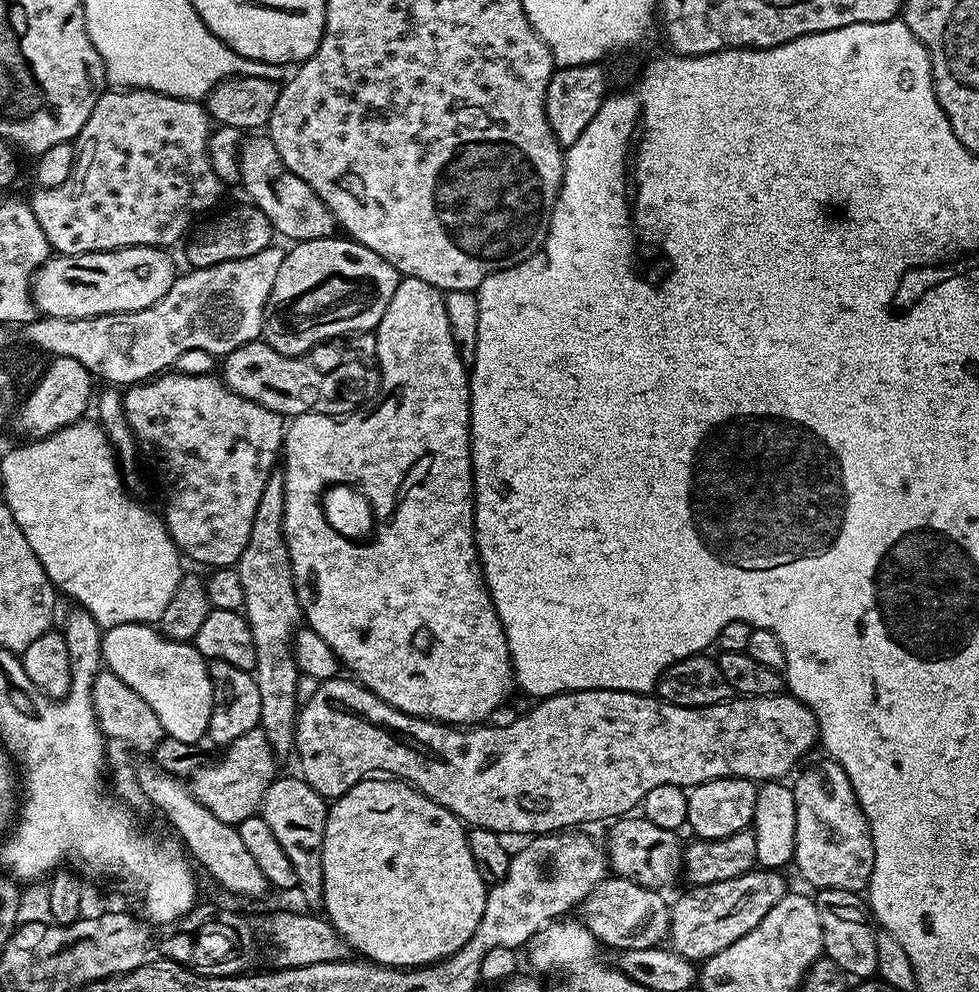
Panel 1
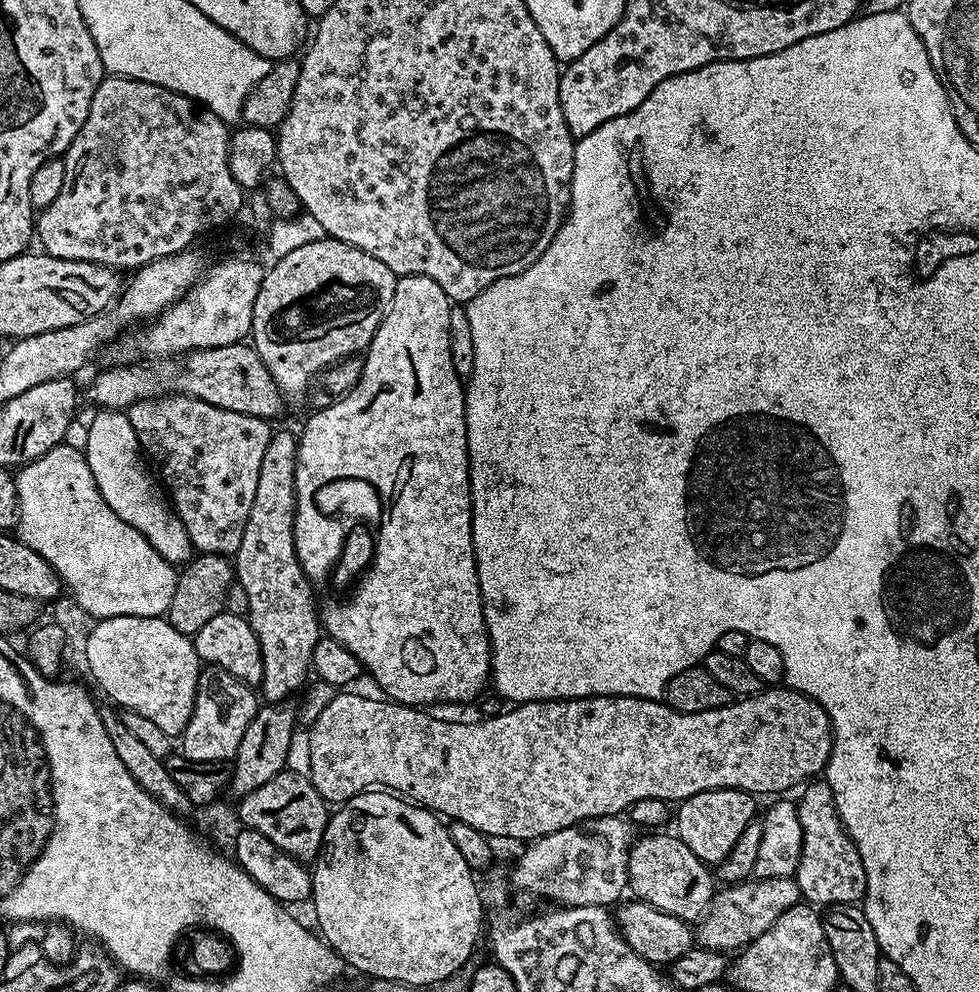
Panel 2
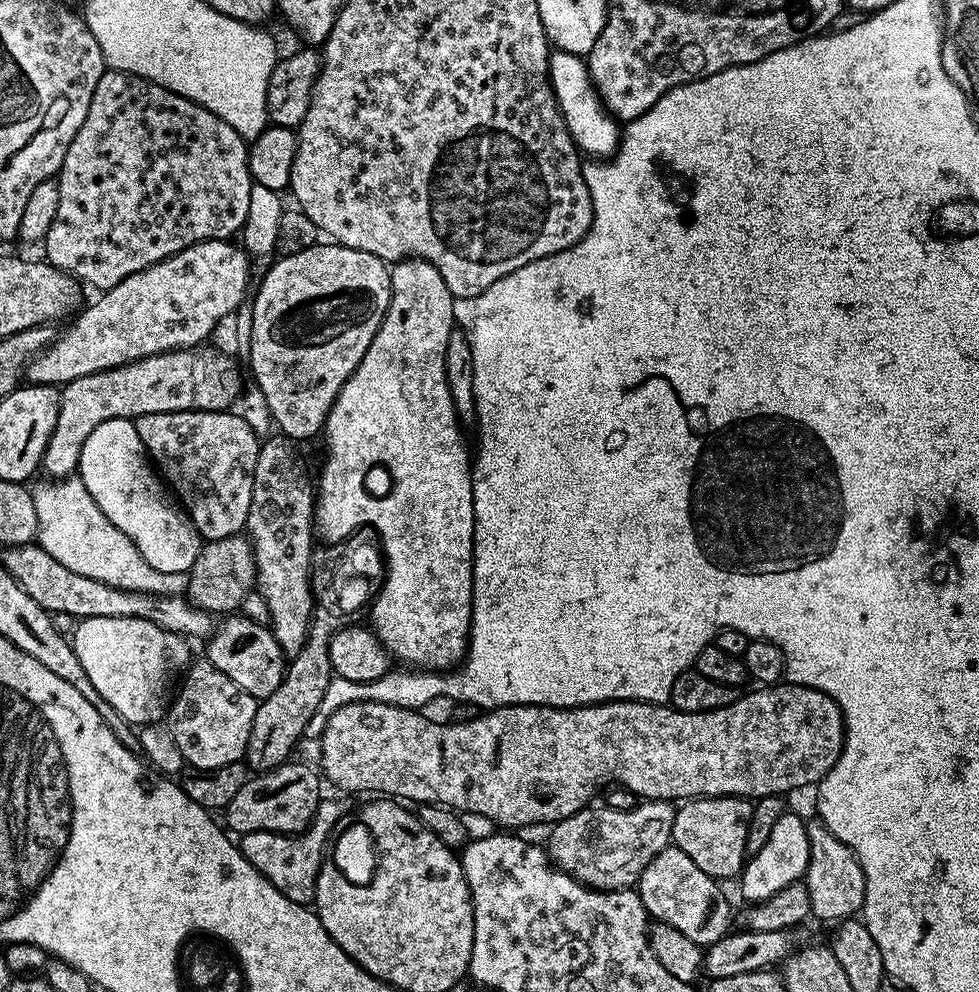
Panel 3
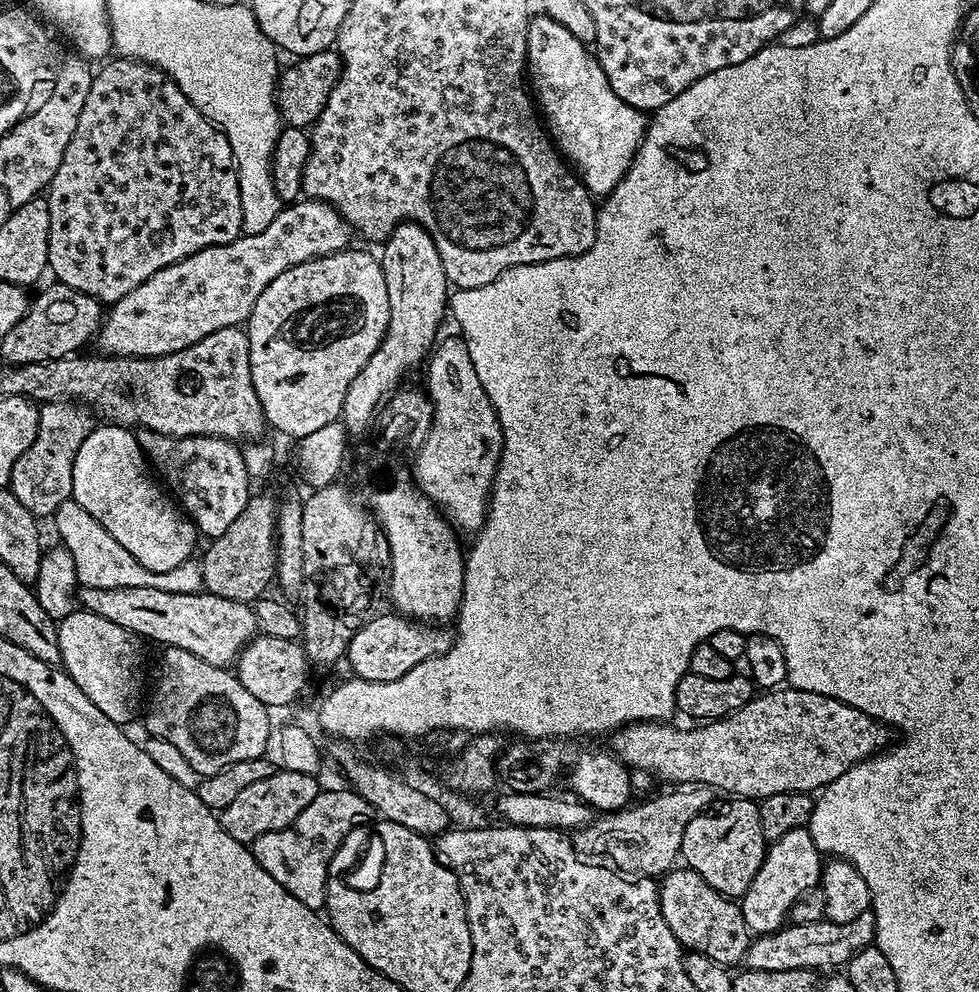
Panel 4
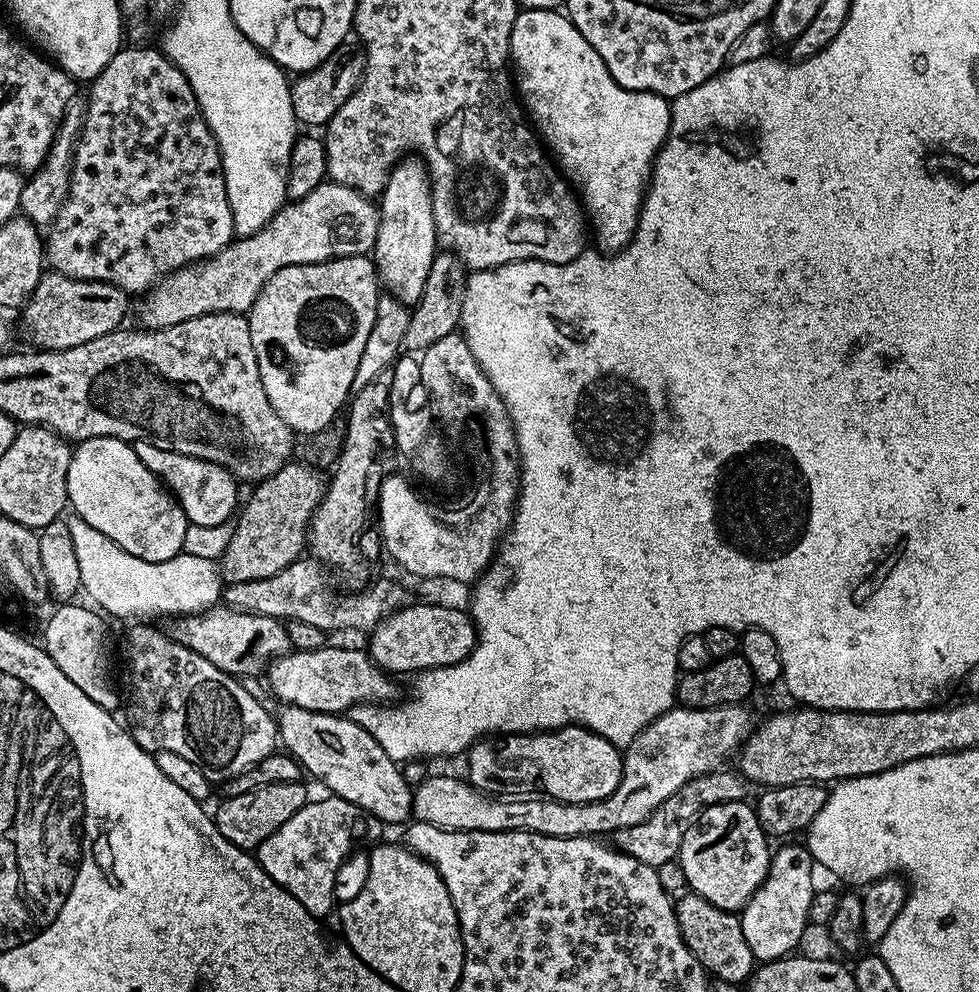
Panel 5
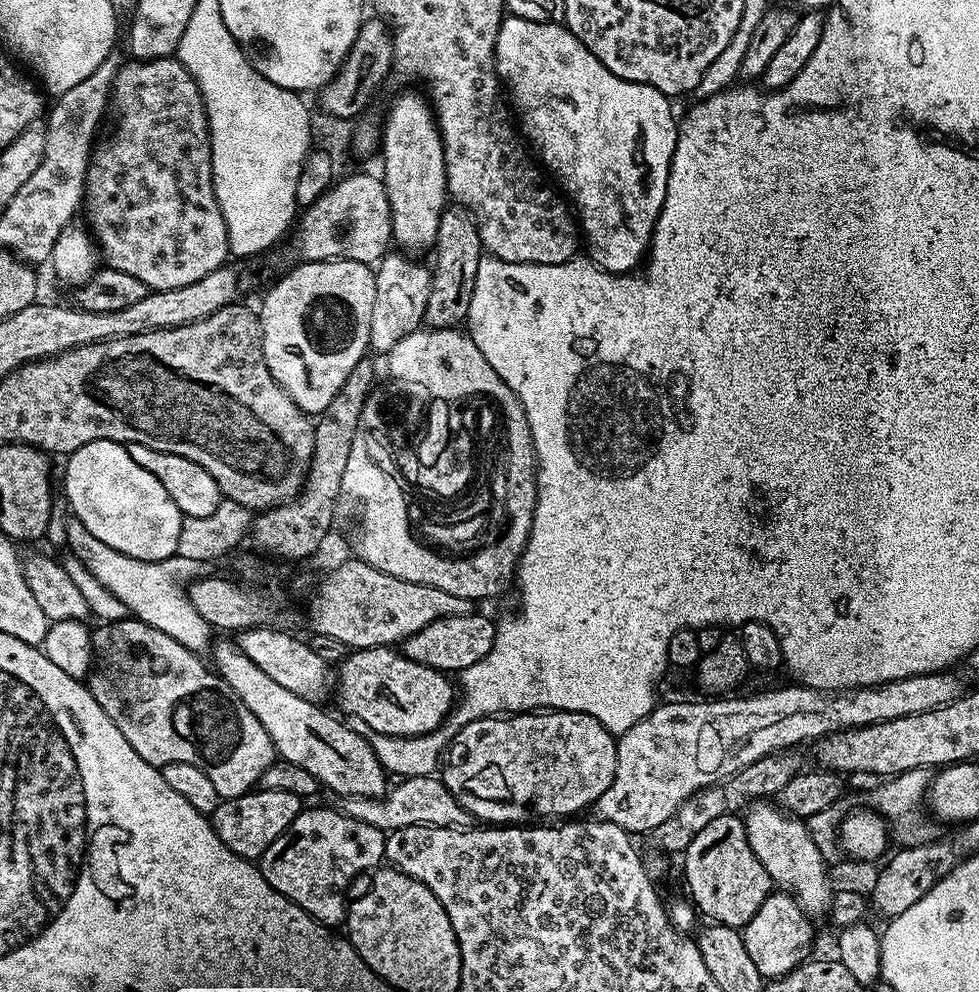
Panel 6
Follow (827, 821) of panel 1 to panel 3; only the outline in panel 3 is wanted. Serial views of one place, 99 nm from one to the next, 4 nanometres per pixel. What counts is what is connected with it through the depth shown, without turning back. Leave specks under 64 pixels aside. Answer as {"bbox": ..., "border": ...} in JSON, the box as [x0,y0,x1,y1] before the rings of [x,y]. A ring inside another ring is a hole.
{"bbox":[803,822,866,922],"border":[[[812,822],[808,824],[808,841],[810,842],[810,862],[804,874],[803,882],[810,890],[812,916],[820,920],[843,922],[853,919],[864,907],[866,878],[858,858],[847,848],[825,824]]]}

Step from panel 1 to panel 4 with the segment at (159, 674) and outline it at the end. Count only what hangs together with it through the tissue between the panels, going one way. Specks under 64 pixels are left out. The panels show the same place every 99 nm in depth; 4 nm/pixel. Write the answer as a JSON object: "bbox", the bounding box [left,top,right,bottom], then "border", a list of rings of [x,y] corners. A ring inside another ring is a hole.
{"bbox":[56,610,142,726],"border":[[[75,610],[67,618],[59,621],[56,633],[58,634],[58,650],[63,671],[68,673],[69,678],[82,690],[82,694],[86,694],[86,698],[90,698],[90,702],[94,702],[94,706],[98,710],[102,710],[102,714],[106,714],[106,718],[110,722],[128,726],[132,715],[136,711],[139,713],[142,708],[142,700],[140,704],[139,652],[141,641],[134,638],[132,633],[122,626],[110,622],[110,618],[102,618],[98,614],[83,610]]]}

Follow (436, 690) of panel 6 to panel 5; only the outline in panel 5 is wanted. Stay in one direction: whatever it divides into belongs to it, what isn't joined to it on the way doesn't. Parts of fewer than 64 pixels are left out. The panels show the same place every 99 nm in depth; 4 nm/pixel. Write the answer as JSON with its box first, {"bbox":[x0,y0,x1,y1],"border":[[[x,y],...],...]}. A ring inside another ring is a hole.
{"bbox":[267,646,397,714],"border":[[[325,646],[318,650],[306,650],[305,652],[290,650],[286,655],[278,657],[268,665],[267,676],[268,688],[281,700],[279,702],[281,705],[293,704],[302,710],[311,712],[344,714],[356,704],[381,704],[384,706],[397,699],[397,697],[395,698],[396,684],[392,681],[395,679],[378,667],[363,647],[331,648],[331,646]]]}

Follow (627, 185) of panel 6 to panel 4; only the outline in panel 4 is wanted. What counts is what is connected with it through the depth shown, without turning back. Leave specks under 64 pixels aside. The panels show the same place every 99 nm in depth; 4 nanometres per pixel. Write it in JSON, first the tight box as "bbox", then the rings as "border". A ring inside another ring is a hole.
{"bbox":[526,14,645,198],"border":[[[546,14],[539,15],[529,19],[526,34],[526,72],[535,103],[560,155],[578,169],[589,192],[596,198],[609,196],[614,186],[622,182],[640,149],[645,113],[614,94],[599,60],[585,41],[574,38],[562,22],[554,22]]]}

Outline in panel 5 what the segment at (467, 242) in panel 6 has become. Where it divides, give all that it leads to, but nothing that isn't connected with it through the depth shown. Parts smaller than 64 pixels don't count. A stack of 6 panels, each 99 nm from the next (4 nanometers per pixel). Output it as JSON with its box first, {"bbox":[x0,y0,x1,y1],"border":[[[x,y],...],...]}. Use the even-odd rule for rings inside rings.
{"bbox":[403,250,469,354],"border":[[[451,250],[437,251],[422,292],[422,298],[411,309],[412,317],[406,326],[406,338],[404,339],[403,351],[405,353],[422,354],[430,346],[434,346],[434,342],[446,338],[459,329],[462,318],[462,302],[466,298],[468,289],[468,278],[469,273],[455,252]]]}

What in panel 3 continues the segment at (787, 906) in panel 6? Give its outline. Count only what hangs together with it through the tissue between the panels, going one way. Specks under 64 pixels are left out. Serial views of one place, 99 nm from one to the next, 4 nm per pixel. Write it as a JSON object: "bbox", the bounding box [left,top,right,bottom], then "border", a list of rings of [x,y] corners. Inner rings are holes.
{"bbox":[738,810,809,902],"border":[[[786,810],[782,818],[778,818],[778,823],[770,829],[770,838],[766,838],[762,850],[747,857],[744,870],[738,877],[740,892],[748,902],[770,898],[778,894],[778,890],[786,890],[786,886],[803,880],[809,862],[808,824],[802,817],[795,816],[792,810]]]}

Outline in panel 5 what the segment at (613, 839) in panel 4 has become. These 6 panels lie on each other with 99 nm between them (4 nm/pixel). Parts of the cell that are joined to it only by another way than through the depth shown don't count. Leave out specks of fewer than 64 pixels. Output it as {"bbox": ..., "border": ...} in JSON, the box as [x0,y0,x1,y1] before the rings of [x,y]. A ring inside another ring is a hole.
{"bbox":[614,770,745,866],"border":[[[713,770],[702,776],[695,776],[690,782],[686,782],[686,786],[670,794],[670,798],[666,798],[666,802],[662,802],[662,806],[658,806],[658,810],[651,812],[641,824],[617,830],[614,834],[615,847],[644,864],[661,866],[660,864],[668,864],[671,860],[673,863],[680,855],[680,843],[689,824],[693,823],[705,808],[722,802],[745,799],[744,777],[736,770],[724,771]]]}

